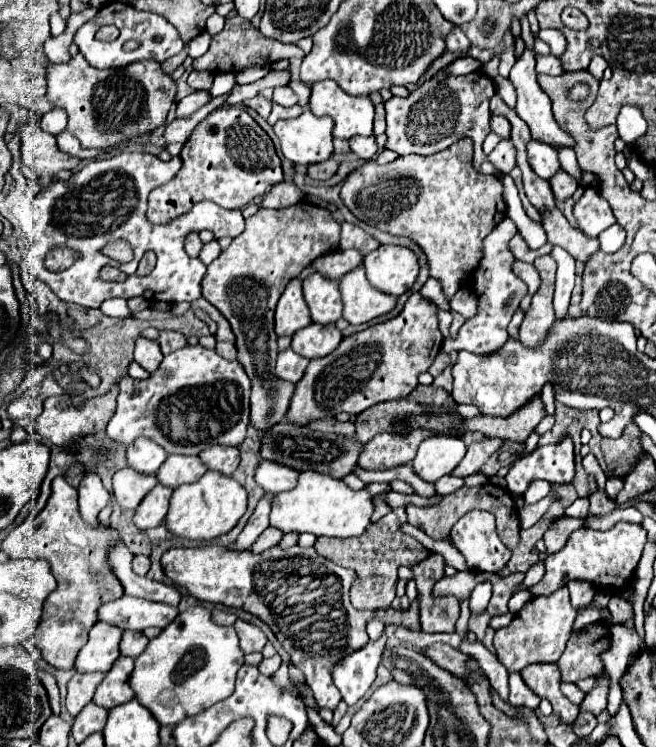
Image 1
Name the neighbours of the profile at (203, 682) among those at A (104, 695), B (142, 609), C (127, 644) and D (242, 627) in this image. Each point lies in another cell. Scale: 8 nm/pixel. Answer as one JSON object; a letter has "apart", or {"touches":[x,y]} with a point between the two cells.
{"A":{"touches":[130,677]},"B":{"touches":[171,621]},"C":{"touches":[144,649]},"D":{"touches":[238,639]}}

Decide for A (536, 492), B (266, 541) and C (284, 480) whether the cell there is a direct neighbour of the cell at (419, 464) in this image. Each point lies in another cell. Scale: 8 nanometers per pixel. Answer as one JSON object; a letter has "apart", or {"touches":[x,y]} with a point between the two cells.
{"A":"apart","B":"apart","C":"apart"}

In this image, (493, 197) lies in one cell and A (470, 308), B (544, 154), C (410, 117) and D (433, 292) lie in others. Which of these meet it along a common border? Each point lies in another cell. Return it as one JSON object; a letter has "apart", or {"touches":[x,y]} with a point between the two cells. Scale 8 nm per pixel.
{"A":{"touches":[455,292]},"B":"apart","C":{"touches":[448,147]},"D":{"touches":[441,286]}}

